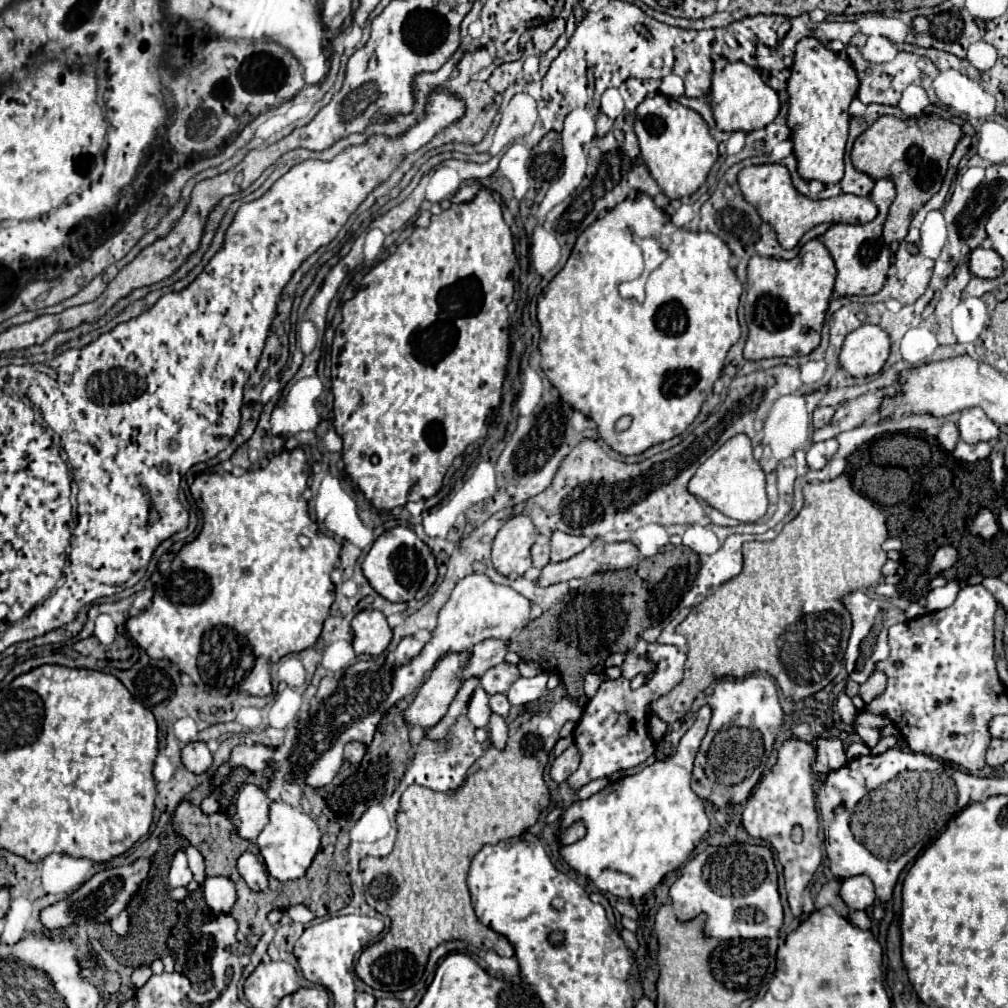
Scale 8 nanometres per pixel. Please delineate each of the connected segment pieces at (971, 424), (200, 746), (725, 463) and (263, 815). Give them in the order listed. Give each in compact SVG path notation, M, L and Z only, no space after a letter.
M980 408L964 410L958 420L958 430L962 440L968 444L978 444L982 440L990 442L990 440L996 440L1000 434L1000 426L992 422Z
M190 742L182 750L182 764L194 774L204 774L212 766L212 754L204 742Z
M746 434L730 438L722 448L718 448L694 474L688 484L688 490L700 500L708 502L712 508L738 522L756 522L766 514L768 496L766 496L766 474L760 462L754 458L752 440Z
M246 784L238 792L236 800L236 816L232 822L236 824L236 830L246 840L256 840L256 836L262 832L262 828L268 824L268 808L272 800L266 796L266 792L254 784Z

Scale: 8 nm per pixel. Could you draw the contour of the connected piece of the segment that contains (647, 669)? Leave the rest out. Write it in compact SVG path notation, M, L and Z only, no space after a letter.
M628 652L626 654L626 660L622 664L622 676L626 678L634 678L636 674L650 674L652 672L652 662L648 658L642 658L642 656L636 656L634 652Z

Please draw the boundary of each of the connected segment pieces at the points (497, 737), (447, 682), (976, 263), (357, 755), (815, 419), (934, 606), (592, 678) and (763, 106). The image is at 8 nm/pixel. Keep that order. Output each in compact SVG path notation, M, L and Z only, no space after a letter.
M492 714L492 716L490 716L488 730L490 730L492 746L496 746L498 750L505 748L506 740L508 740L508 724L506 724L506 720L500 718L498 714Z
M452 652L446 654L432 670L428 680L418 690L414 702L404 712L404 720L410 726L432 728L436 726L442 716L448 712L450 702L454 700L456 692L460 690L460 670L468 666L470 652Z
M976 248L970 254L970 272L978 278L998 278L1004 270L1002 258L994 250Z
M348 742L348 746L344 746L344 756L346 760L350 762L360 762L364 758L364 752L366 752L366 746L360 744L360 742Z
M820 406L820 408L816 408L814 414L812 414L812 424L814 424L814 428L826 426L826 424L832 420L832 416L834 416L834 408L830 408L830 406Z
M956 580L948 582L946 586L942 588L934 588L928 592L928 604L926 604L926 610L928 612L936 612L936 610L942 610L942 608L948 608L956 596L958 596L958 590L960 590L960 584Z
M586 674L586 680L584 680L584 692L588 698L592 698L596 694L596 690L600 688L600 682L602 682L602 676L598 674Z
M732 62L712 74L710 106L716 118L718 130L752 132L752 130L766 128L776 118L780 110L780 100L778 100L778 94L760 78L760 72L756 68L744 62Z

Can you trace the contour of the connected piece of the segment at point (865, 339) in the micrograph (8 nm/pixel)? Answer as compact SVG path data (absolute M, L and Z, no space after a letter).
M864 324L850 332L842 344L838 364L854 378L878 374L888 360L890 338L874 324Z

